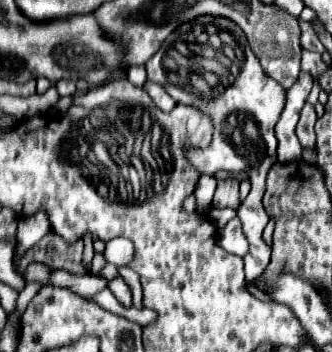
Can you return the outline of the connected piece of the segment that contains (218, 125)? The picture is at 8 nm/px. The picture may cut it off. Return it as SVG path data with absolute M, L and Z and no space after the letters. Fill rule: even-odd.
M173 36L169 40L165 40L161 44L161 48L147 60L145 68L147 68L147 80L161 84L179 104L191 104L191 106L199 106L201 110L209 112L213 116L215 122L215 136L213 142L207 148L189 148L187 150L187 160L201 172L201 174L213 174L219 170L227 170L227 172L247 172L251 178L251 192L249 196L241 202L237 216L243 224L243 232L249 240L249 252L243 256L245 260L245 278L257 286L259 290L265 290L263 284L259 282L259 276L265 270L265 264L269 264L269 254L271 248L261 240L263 228L267 226L269 218L265 214L263 208L263 192L265 192L265 176L269 172L269 168L273 166L273 162L277 160L277 138L275 138L275 124L285 108L285 88L275 82L273 78L269 78L257 56L253 52L245 52L247 62L245 68L241 68L241 76L237 76L235 84L225 88L225 92L217 98L209 98L203 100L201 96L195 96L179 86L173 86L171 82L167 82L167 70L163 68L163 52L167 50L167 46L173 42ZM231 118L237 118L237 124L231 124ZM235 130L239 130L239 140L235 140Z

